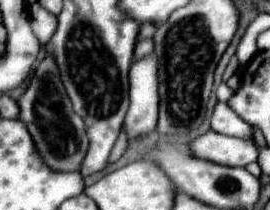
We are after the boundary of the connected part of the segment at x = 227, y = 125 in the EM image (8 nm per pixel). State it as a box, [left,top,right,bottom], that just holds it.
[212,103,254,139]

